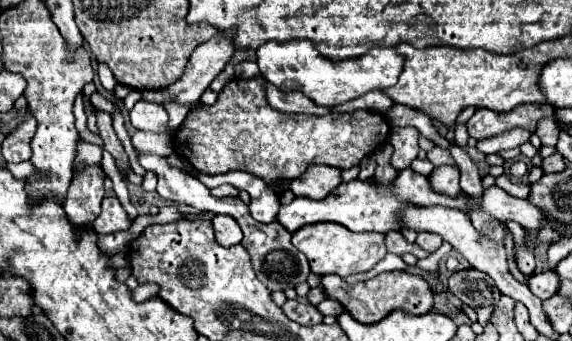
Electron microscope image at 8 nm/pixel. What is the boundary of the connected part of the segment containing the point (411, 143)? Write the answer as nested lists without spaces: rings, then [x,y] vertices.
[[[392,127],[390,143],[394,147],[394,155],[390,163],[396,169],[406,169],[412,159],[416,159],[420,147],[418,147],[420,133],[416,127]]]

